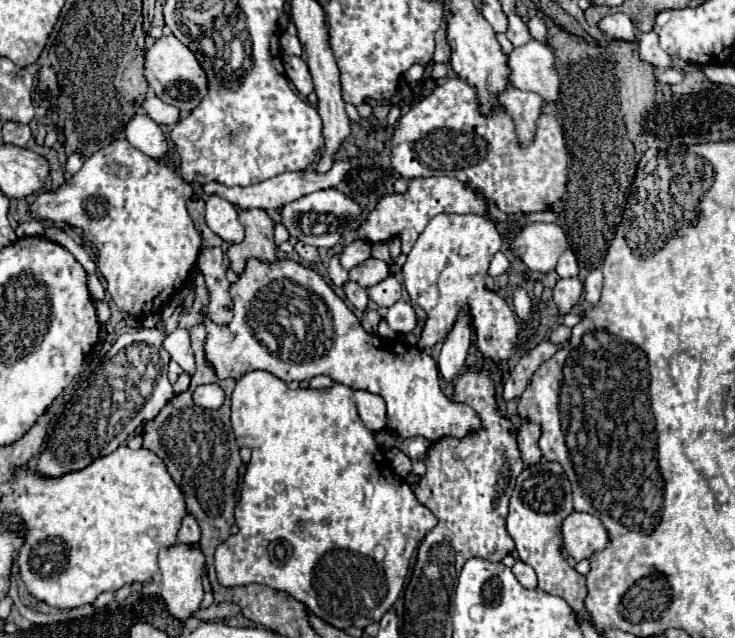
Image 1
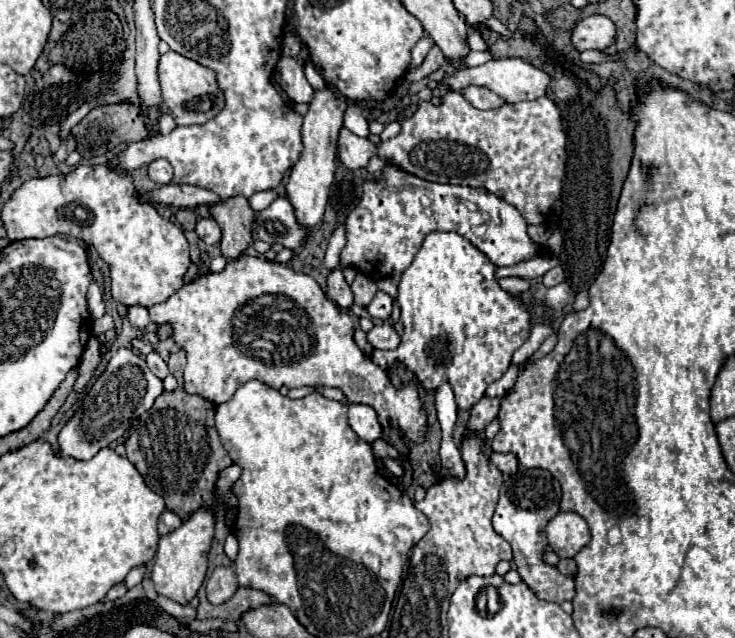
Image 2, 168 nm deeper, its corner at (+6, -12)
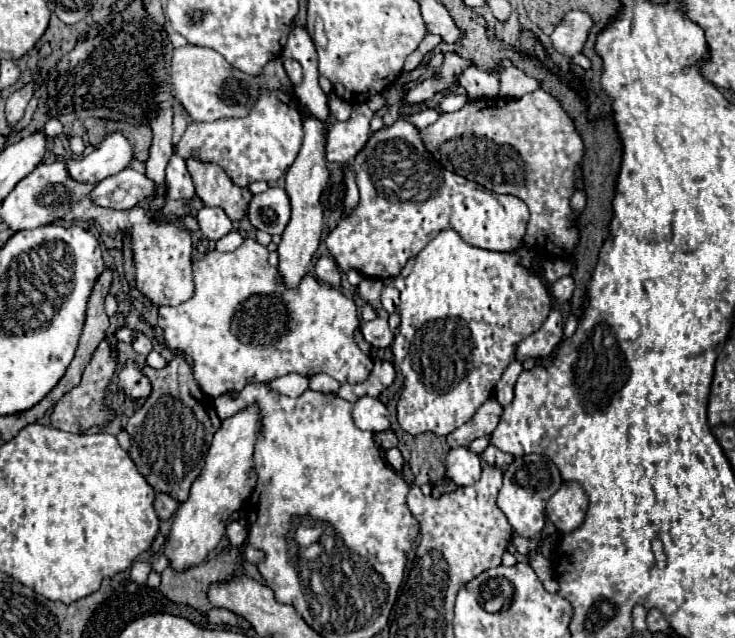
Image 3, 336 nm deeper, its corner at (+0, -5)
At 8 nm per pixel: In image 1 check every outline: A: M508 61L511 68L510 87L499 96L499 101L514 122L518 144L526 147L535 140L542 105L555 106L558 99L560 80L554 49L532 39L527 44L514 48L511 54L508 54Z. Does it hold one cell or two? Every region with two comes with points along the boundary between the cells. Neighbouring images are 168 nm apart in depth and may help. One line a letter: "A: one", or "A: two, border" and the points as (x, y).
A: two, border (510, 87), (534, 91), (540, 95), (545, 103)

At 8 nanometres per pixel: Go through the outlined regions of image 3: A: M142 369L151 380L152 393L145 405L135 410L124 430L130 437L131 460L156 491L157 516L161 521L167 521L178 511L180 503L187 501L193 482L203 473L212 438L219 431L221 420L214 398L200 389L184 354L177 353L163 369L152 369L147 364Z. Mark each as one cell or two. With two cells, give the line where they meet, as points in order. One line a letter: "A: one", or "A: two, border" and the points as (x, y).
A: two, border (156, 492), (164, 492), (180, 502)

